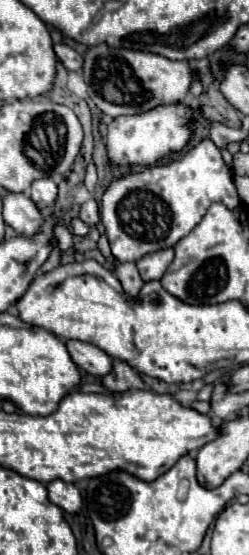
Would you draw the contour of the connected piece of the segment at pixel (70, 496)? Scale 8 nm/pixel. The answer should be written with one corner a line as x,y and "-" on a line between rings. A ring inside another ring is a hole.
54,480
46,488
48,488
48,494
50,494
50,500
54,504
58,504
64,512
76,514
82,508
80,490
74,484
68,484
68,482
62,482
62,480

